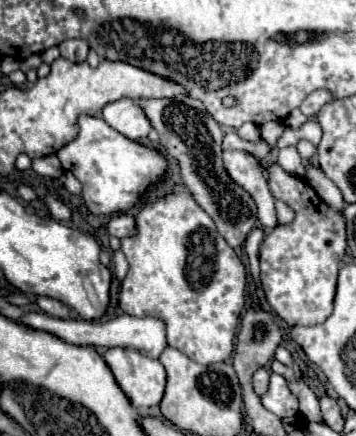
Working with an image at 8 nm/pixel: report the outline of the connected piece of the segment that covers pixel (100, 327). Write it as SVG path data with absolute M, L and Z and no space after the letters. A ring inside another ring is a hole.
M26 313L26 317L18 319L20 323L40 329L40 331L48 331L68 343L74 345L92 345L92 347L124 347L124 349L132 349L138 351L150 359L158 359L162 355L162 351L168 347L166 341L166 325L164 321L156 319L156 317L132 317L132 315L118 315L112 321L106 323L94 323L94 321L84 321L84 319L56 319L56 317L48 317L44 313Z

